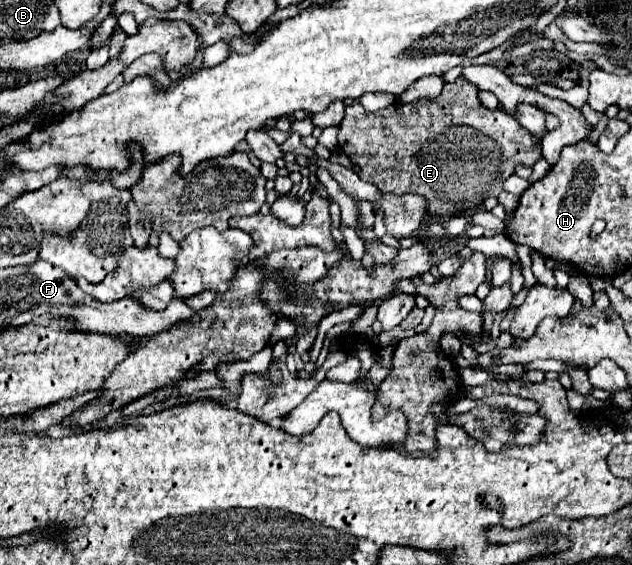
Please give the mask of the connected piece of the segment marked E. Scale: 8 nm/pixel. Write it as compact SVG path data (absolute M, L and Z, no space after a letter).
M463 76L455 84L445 84L435 100L417 100L411 104L395 102L377 112L367 112L359 102L353 102L345 108L345 116L339 124L339 148L353 164L359 164L361 180L375 184L379 192L393 192L395 196L411 192L421 194L429 202L431 214L445 216L455 210L481 206L489 196L499 196L503 182L513 174L515 164L533 166L541 156L533 136L501 108L485 108L479 100L479 90Z

